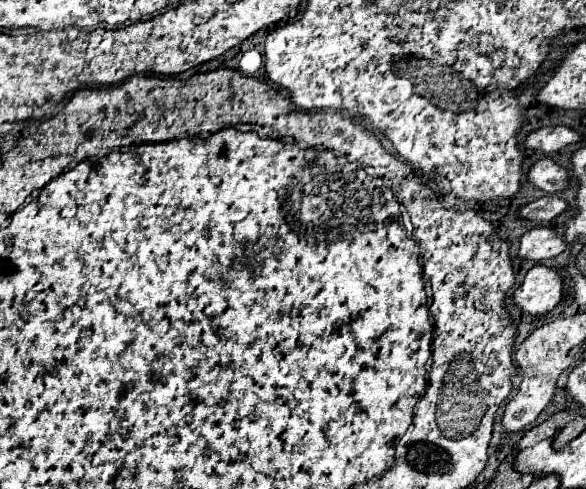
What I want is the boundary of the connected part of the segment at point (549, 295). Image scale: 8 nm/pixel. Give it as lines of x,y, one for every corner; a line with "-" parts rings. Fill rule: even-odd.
537,264
525,274
523,284
513,292
513,304
533,316
547,314
559,304
561,292
563,282
559,274
543,264

